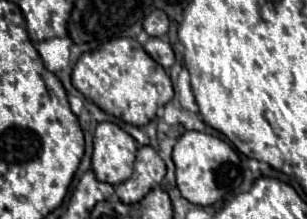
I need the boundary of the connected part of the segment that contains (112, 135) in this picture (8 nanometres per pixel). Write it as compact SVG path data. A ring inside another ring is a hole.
M100 123L94 131L92 169L98 181L118 185L126 181L134 167L136 141L116 123Z

